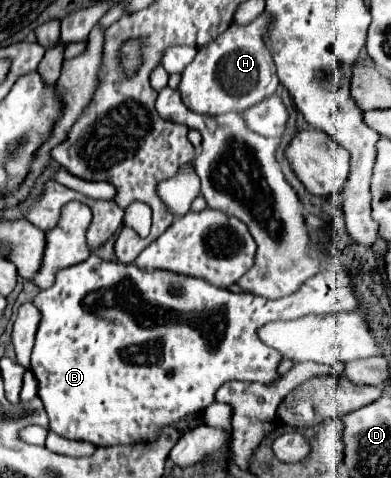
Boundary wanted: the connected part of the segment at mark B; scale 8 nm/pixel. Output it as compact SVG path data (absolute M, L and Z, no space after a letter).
M90 254L88 260L84 260L82 264L70 266L66 270L58 272L58 278L54 282L52 288L42 290L34 304L38 306L38 310L42 312L42 322L38 327L35 344L30 359L30 369L38 380L38 398L42 400L48 420L50 420L50 430L60 434L62 438L68 440L86 440L92 442L94 446L114 446L114 444L138 444L138 442L154 442L154 438L160 436L160 432L170 426L170 424L178 424L184 422L188 416L192 414L200 414L204 412L212 402L214 402L214 394L216 390L228 382L228 380L242 380L242 382L260 382L260 384L272 384L274 380L280 378L278 374L278 364L282 360L280 352L266 346L264 342L260 342L258 338L258 328L274 322L274 320L294 320L294 318L302 318L306 314L338 314L338 312L352 312L360 308L360 300L354 292L354 284L350 278L350 272L346 268L338 270L338 272L326 272L326 274L316 274L314 278L308 278L298 292L280 298L280 300L266 300L262 296L256 294L234 294L226 288L218 288L212 286L208 280L202 278L194 278L194 276L184 276L184 274L174 274L170 270L142 270L136 264L122 264L122 262L114 262L114 260L104 260L98 258L96 254Z

